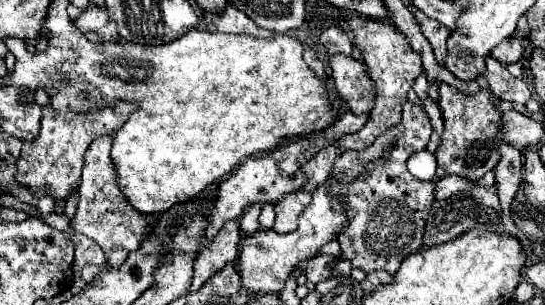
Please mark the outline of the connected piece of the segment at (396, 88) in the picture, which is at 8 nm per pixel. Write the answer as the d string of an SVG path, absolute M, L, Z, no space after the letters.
M346 17L346 23L354 35L354 45L360 51L364 63L368 65L370 77L374 79L376 91L378 91L376 105L370 111L370 121L366 121L366 125L358 133L340 137L336 141L336 145L344 149L360 151L372 145L378 135L398 125L398 121L402 119L402 105L408 101L408 91L414 87L414 79L422 73L422 57L418 57L418 53L410 49L410 43L406 41L406 37L402 37L402 33L398 33L398 29L394 29L394 25L390 23L374 21L368 17Z

